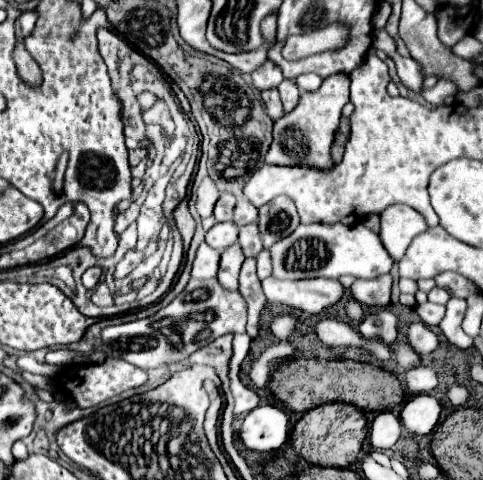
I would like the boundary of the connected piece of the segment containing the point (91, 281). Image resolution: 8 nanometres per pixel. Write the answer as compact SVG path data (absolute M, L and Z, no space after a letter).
M100 266L88 268L88 270L84 272L84 276L82 276L82 284L84 284L86 288L94 288L94 286L98 284L98 280L100 280L100 274L102 274L102 268L100 268Z

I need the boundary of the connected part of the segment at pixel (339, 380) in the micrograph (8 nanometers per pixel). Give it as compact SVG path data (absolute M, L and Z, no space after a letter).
M318 358L286 360L272 374L270 388L266 386L266 388L256 390L260 394L260 404L278 404L278 400L272 396L270 390L292 412L308 412L308 410L328 404L328 402L342 402L342 404L352 404L352 406L364 410L368 423L371 423L377 416L376 412L390 410L396 404L400 404L404 398L402 384L394 374L390 374L374 364L366 364L366 362L358 362L358 360L318 360Z

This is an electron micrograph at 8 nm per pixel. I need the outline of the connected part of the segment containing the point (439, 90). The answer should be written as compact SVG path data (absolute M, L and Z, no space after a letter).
M438 82L434 88L426 90L426 92L422 94L422 98L424 98L428 104L439 107L444 104L444 99L448 95L456 95L456 88L452 88L452 84L448 84L448 82Z

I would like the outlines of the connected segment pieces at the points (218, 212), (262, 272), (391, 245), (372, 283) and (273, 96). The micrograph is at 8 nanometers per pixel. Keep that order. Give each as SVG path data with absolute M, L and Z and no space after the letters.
M222 194L214 206L214 218L216 222L226 222L232 220L232 210L234 210L236 198L232 194Z
M262 250L258 254L258 278L264 280L268 276L272 276L272 260L270 260L270 252Z
M394 204L380 214L380 240L394 260L400 260L406 254L406 248L414 236L428 230L428 224L420 212L410 206Z
M384 274L376 280L362 280L358 278L352 286L352 296L362 302L364 306L388 306L390 292L392 292L392 276Z
M276 88L264 90L264 92L262 92L262 100L264 100L266 110L268 110L268 114L272 116L272 120L278 120L280 116L284 116L282 102L280 102L280 96L278 96L278 90L276 90Z

